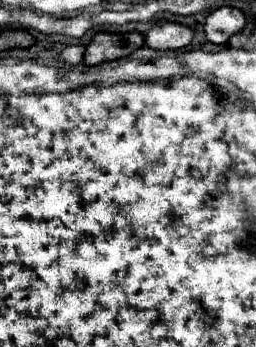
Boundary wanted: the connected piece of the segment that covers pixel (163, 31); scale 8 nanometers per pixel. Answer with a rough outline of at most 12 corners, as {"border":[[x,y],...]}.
{"border":[[158,22],[146,34],[154,50],[178,50],[194,32],[174,22]]}

